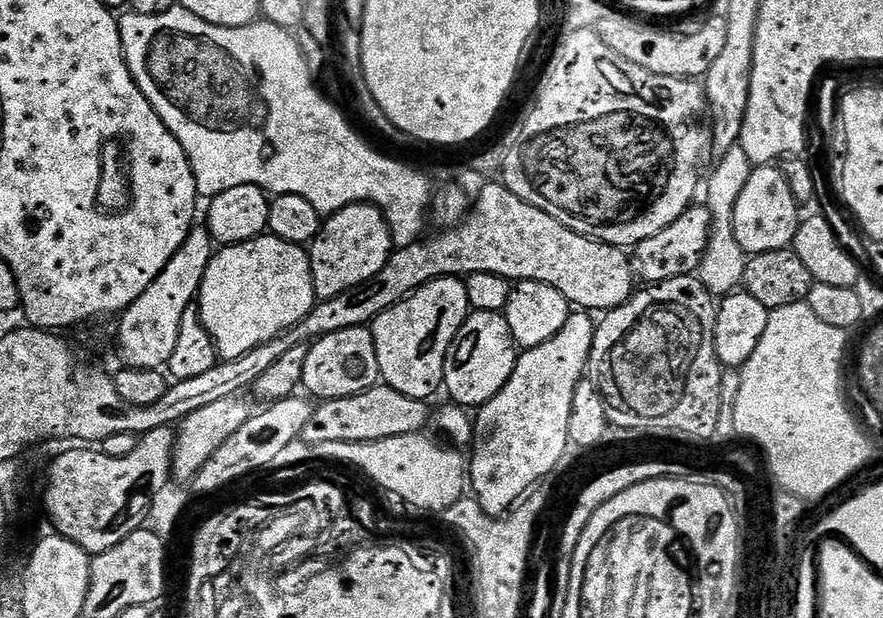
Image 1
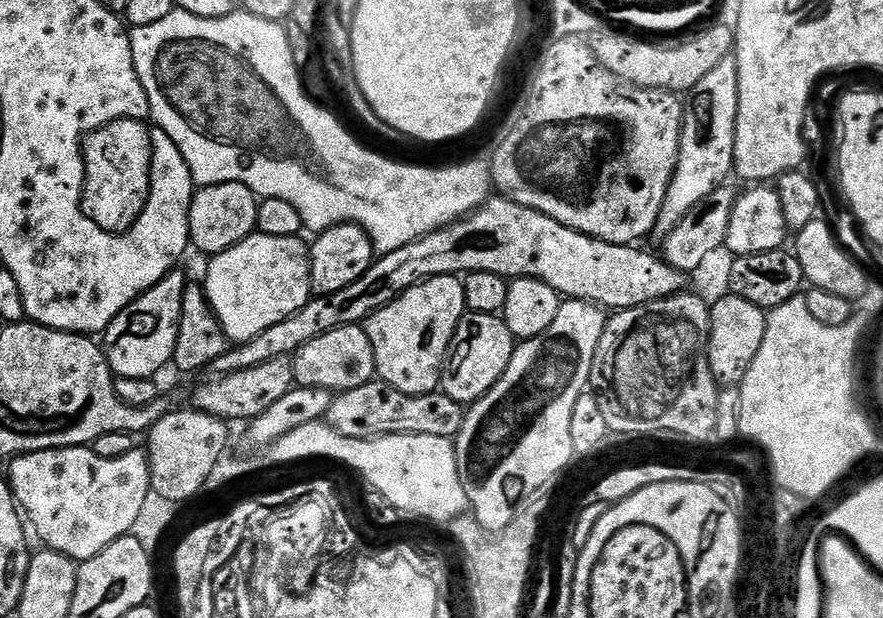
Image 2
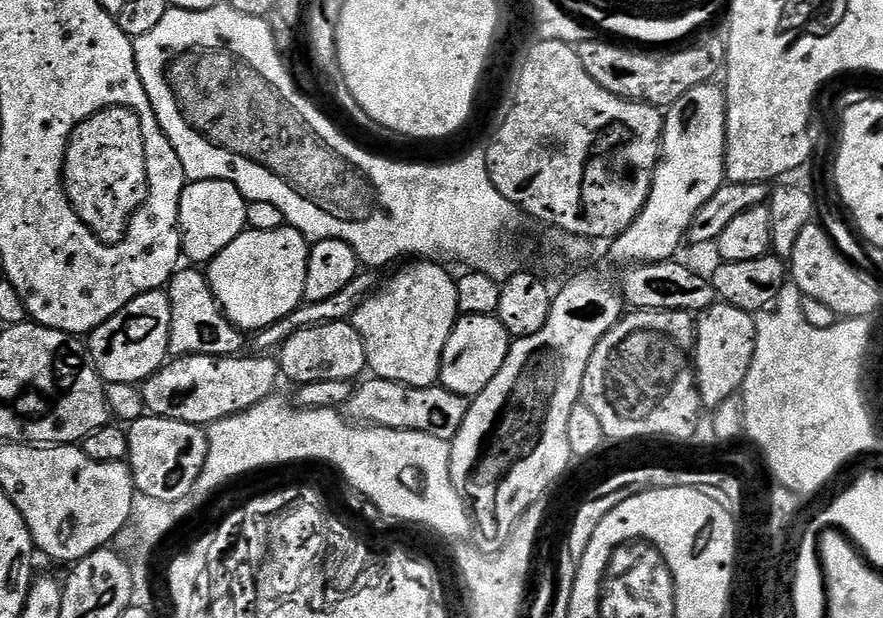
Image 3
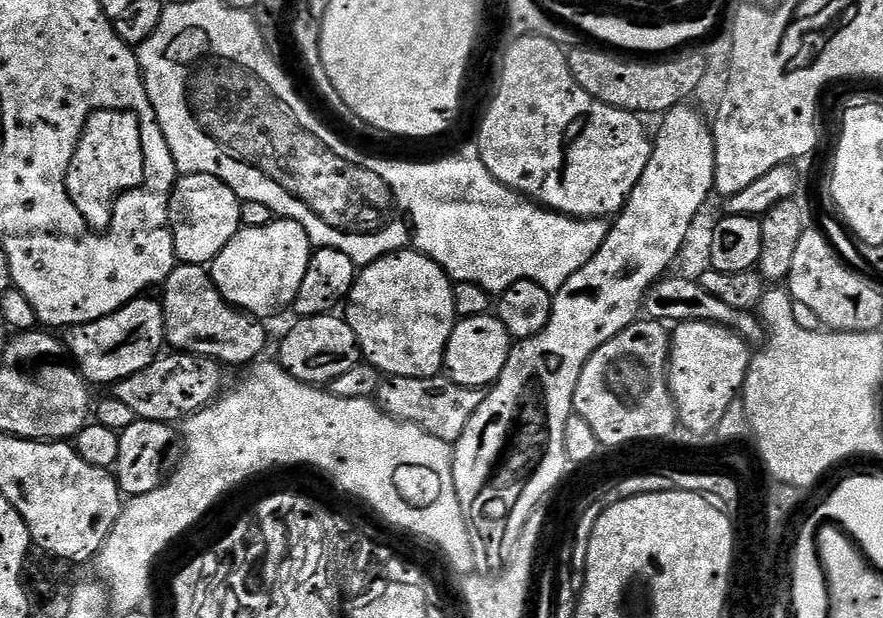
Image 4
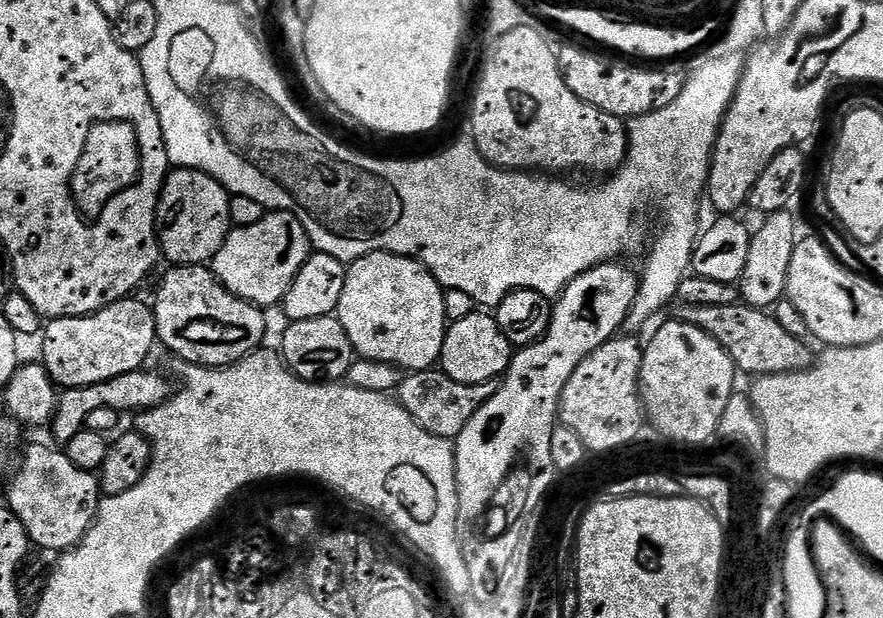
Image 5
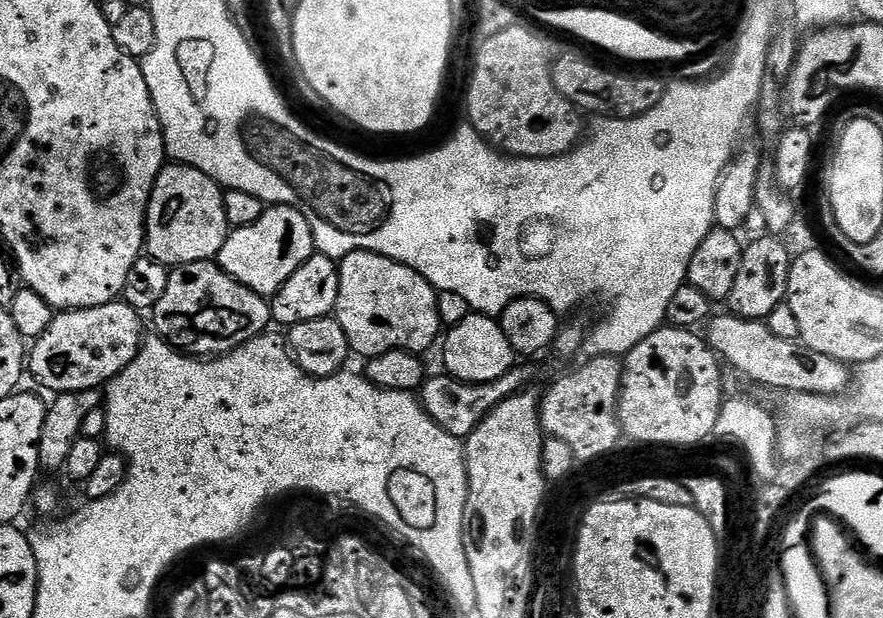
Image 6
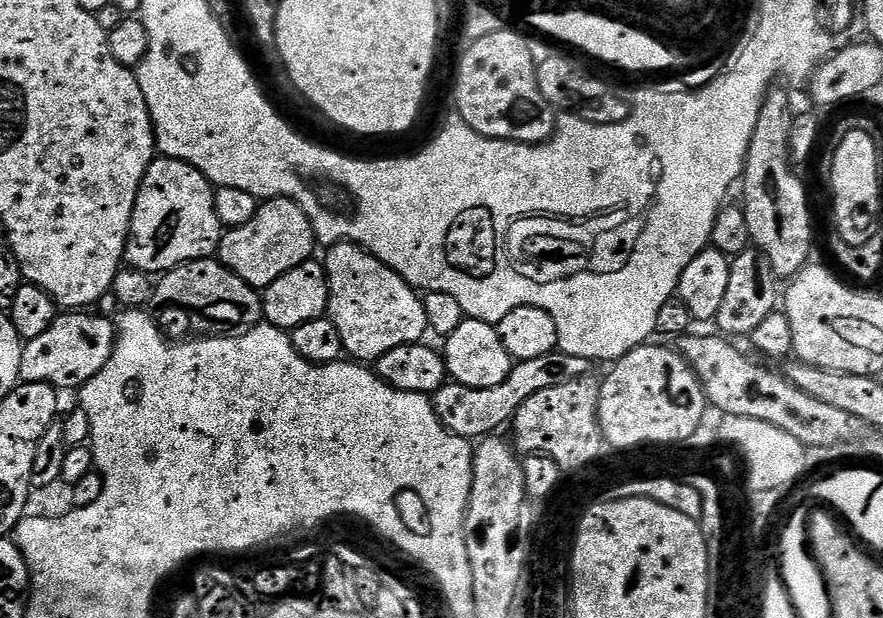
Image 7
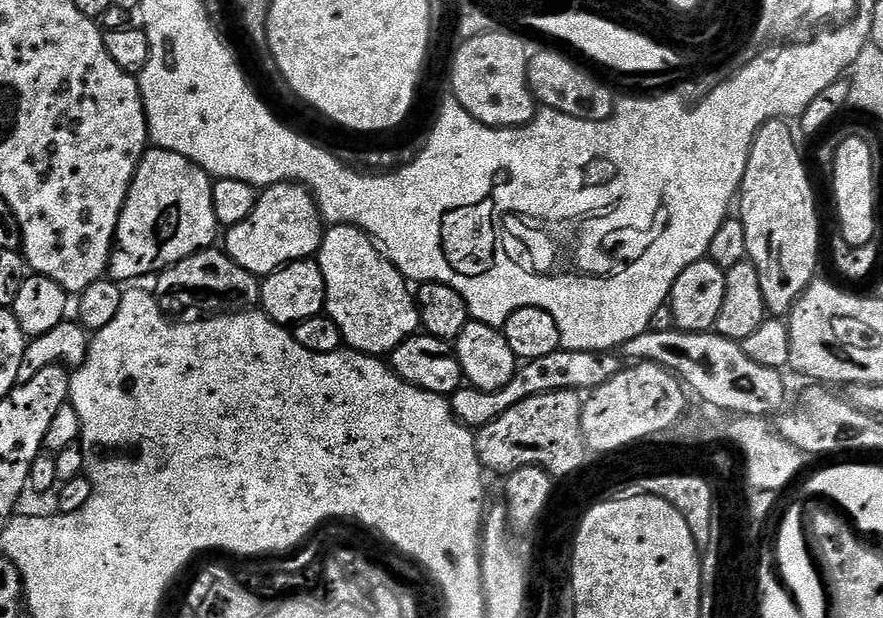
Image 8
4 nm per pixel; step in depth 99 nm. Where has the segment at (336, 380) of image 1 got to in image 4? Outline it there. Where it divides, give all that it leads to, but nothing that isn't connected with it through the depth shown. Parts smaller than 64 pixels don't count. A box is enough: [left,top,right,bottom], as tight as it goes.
[278,315,361,386]

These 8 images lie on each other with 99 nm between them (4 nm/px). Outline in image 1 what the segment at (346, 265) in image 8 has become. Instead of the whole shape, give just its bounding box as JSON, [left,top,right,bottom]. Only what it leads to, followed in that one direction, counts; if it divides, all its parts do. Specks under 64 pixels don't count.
[370,276,469,400]

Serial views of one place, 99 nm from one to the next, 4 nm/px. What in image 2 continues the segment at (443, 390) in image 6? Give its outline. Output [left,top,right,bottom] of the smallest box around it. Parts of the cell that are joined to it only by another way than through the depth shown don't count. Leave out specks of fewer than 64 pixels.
[326,378,465,440]

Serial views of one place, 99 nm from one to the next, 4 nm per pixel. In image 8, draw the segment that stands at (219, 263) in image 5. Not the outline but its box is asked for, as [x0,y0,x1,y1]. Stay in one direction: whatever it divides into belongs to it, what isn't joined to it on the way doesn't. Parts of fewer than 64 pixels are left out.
[226,184,325,278]

